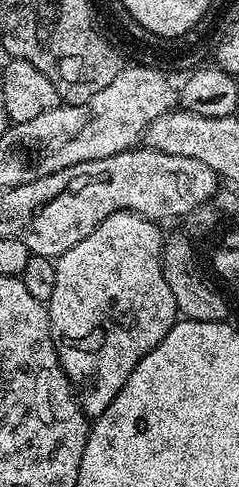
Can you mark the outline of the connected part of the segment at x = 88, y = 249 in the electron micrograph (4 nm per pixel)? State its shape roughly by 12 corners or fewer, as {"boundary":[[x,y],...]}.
{"boundary":[[119,210],[55,261],[87,419],[179,321],[164,234]]}

